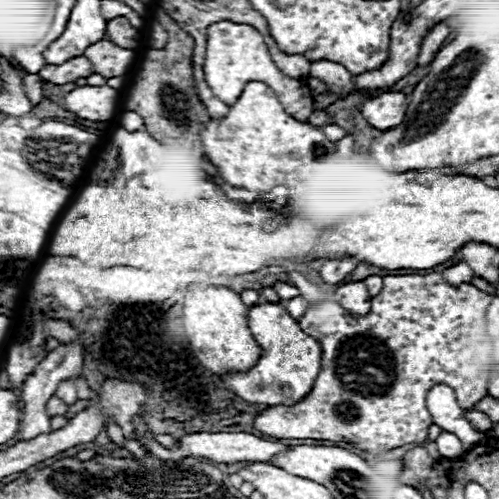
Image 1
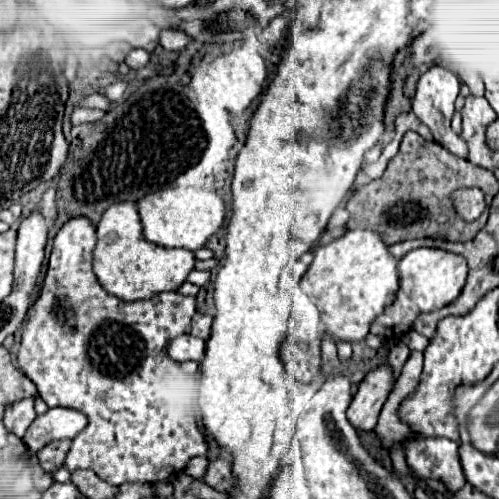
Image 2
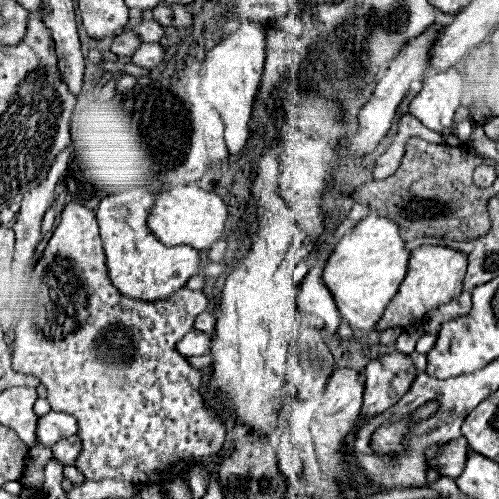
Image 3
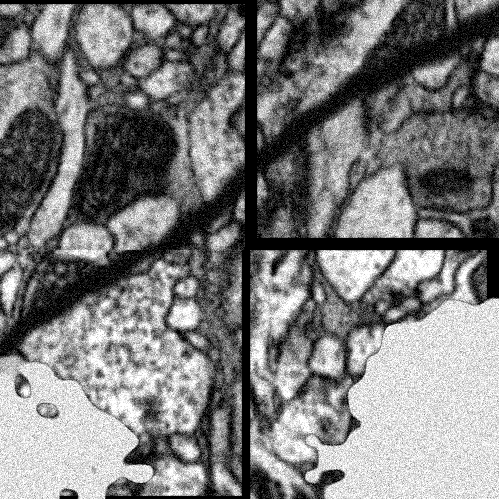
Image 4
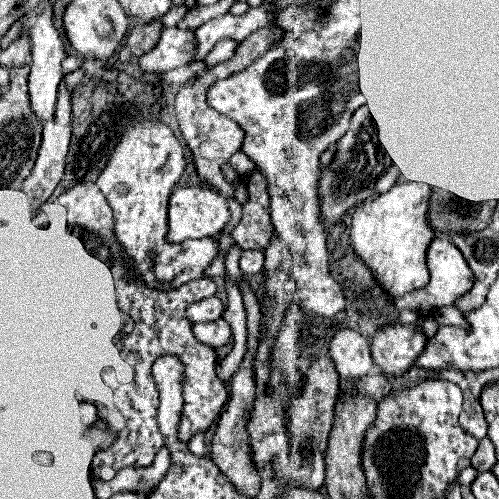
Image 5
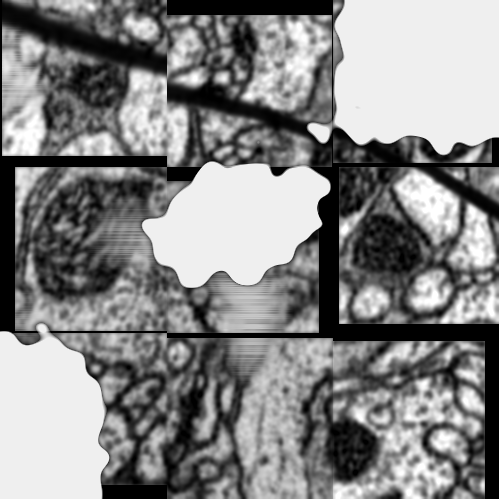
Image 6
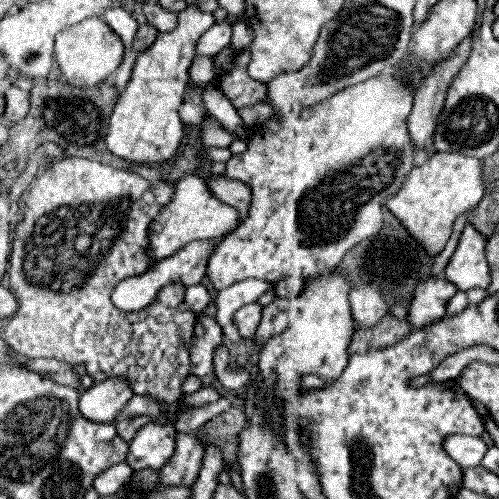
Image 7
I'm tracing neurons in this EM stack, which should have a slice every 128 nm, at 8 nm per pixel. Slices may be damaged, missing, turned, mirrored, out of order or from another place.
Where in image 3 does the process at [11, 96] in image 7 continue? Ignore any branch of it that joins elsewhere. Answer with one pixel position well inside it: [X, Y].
[0, 19]

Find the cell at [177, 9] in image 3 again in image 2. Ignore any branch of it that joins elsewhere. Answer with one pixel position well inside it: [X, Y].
[174, 41]

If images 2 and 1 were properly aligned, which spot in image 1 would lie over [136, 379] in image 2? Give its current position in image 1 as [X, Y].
[387, 338]

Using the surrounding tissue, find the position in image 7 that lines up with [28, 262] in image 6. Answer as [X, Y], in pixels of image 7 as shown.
[8, 277]

